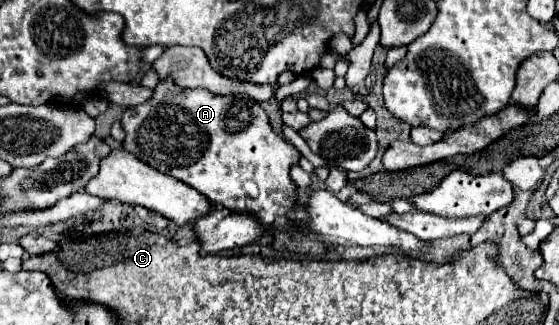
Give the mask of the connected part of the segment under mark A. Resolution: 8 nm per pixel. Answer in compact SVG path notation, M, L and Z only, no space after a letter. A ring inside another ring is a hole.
M164 78L154 88L150 100L124 112L122 128L126 130L124 150L136 154L152 168L196 188L212 204L234 212L254 212L266 226L272 226L278 216L294 208L296 186L290 178L290 166L298 162L300 152L272 130L266 112L250 96L218 96L200 88L180 88L172 78Z

